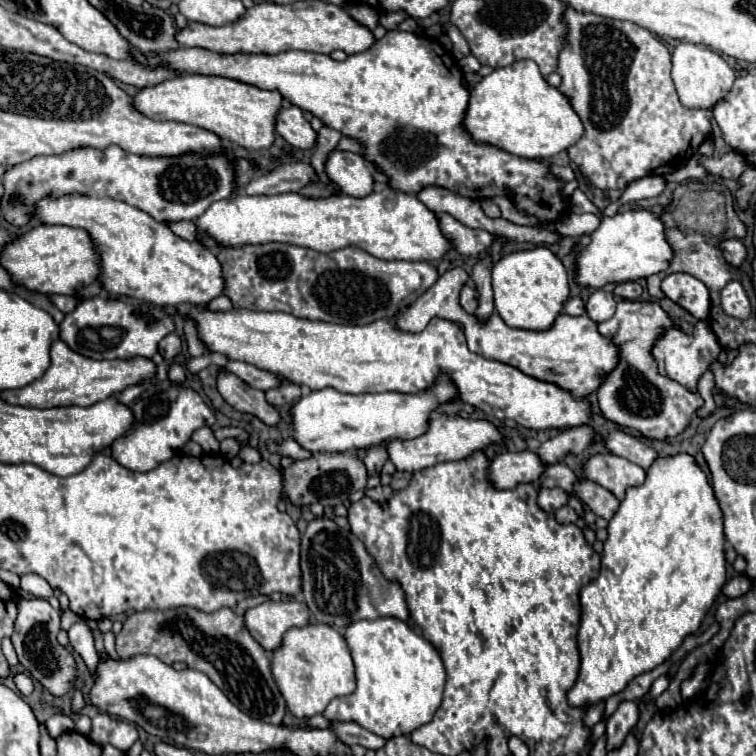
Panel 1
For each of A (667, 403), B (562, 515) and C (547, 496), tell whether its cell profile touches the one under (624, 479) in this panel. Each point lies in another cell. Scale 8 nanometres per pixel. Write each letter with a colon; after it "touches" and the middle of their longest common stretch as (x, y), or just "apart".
A: apart
B: apart
C: apart

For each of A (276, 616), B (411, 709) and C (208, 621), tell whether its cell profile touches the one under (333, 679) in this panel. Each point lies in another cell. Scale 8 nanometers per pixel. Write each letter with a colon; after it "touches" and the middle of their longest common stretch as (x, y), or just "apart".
A: touches (285, 632)
B: touches (354, 674)
C: touches (276, 683)

